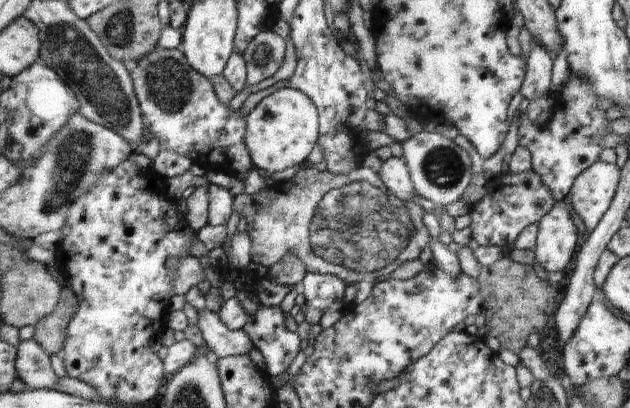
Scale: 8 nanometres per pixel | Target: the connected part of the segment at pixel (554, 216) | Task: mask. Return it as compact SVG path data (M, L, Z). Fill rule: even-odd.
M557 202L537 224L535 258L547 272L563 272L577 248L577 230L571 222L569 210L559 206L563 203Z

